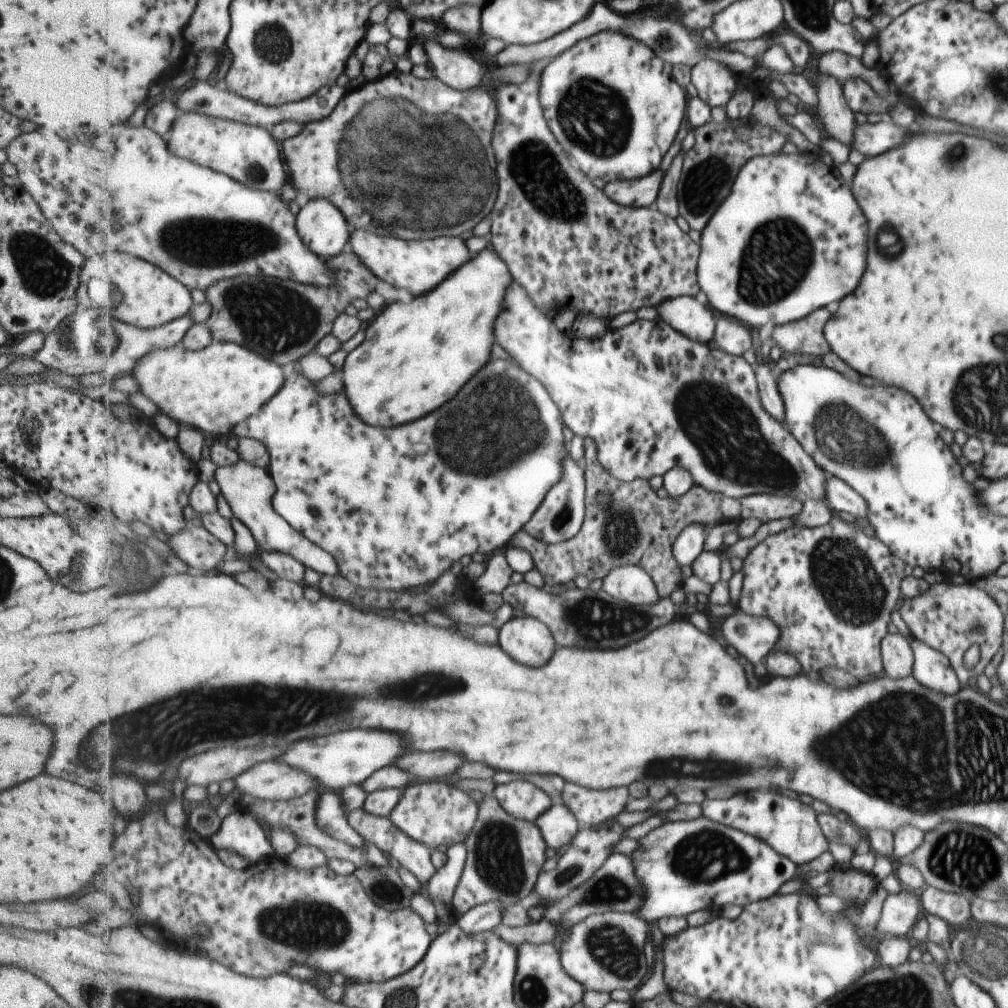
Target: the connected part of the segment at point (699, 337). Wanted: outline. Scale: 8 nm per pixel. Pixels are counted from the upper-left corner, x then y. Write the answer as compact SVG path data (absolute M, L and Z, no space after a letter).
M687 296L663 301L657 314L675 330L700 343L714 343L716 320L705 300Z

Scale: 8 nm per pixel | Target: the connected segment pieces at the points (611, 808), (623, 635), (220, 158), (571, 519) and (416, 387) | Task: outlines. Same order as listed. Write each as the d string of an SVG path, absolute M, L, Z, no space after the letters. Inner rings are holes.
M569 782L563 789L562 799L561 804L570 808L579 824L589 828L621 814L632 798L629 787L597 790Z
M521 581L519 584L509 585L501 596L516 610L522 610L527 616L544 622L552 630L559 648L563 646L579 646L589 650L623 648L631 642L645 638L659 626L667 626L677 616L677 606L673 604L671 598L663 598L654 605L631 604L616 599L603 588L593 591L591 588L574 587L553 595L551 592L545 592L542 587L536 588ZM627 620L629 622L633 620L633 628L623 630L623 622Z
M178 109L170 138L170 149L182 159L199 163L260 191L280 192L287 182L283 170L283 156L277 138L267 128L245 123L210 117L206 114L183 112ZM267 172L267 174L265 174ZM269 176L269 182L267 182Z
M567 457L563 461L565 472L562 474L562 480L547 493L538 512L531 517L531 520L525 525L525 530L540 541L548 545L565 542L573 538L583 526L586 515L586 467L585 462L578 463L576 460Z
M485 248L485 250L479 252L471 262L467 262L467 266L463 266L463 270L459 270L459 274L451 274L451 278L447 278L447 282L443 282L443 286L431 290L431 294L425 294L425 296L421 296L421 298L414 298L410 302L396 301L391 303L381 314L373 317L377 318L375 322L373 322L373 319L370 320L370 324L365 331L366 338L363 344L353 349L348 354L343 370L340 373L347 396L351 398L350 401L353 402L355 410L359 412L359 416L361 416L363 420L367 420L369 424L375 424L375 426L385 426L385 428L419 420L419 418L427 416L429 412L441 408L445 402L453 400L453 398L459 394L459 390L473 378L473 374L477 374L477 372L491 360L489 356L493 354L493 344L496 342L496 322L506 305L508 290L514 283L514 276L512 272L509 272L507 266L508 264L503 262L503 258L500 257L500 254L497 254L497 252L491 250L491 248Z

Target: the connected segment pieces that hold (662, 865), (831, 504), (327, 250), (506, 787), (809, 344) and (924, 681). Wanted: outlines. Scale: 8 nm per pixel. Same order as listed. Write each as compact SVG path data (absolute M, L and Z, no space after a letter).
M705 816L690 821L669 821L639 840L641 847L632 858L638 877L644 887L646 884L646 896L644 906L637 914L653 924L662 918L689 917L705 907L719 910L727 904L735 904L743 908L750 903L765 900L795 874L796 864L776 852L768 842Z
M833 475L826 476L825 504L829 510L835 510L848 519L863 519L868 510L865 501L842 480Z
M329 199L305 200L297 218L303 242L323 259L329 260L349 248L353 228Z
M525 780L496 785L493 795L509 814L534 823L553 806L547 791Z
M824 307L815 309L798 321L777 325L772 328L770 340L782 351L809 356L821 356L829 352L829 345L821 334L829 314Z
M911 638L911 676L929 690L945 694L955 694L960 689L956 674L947 657L921 641Z

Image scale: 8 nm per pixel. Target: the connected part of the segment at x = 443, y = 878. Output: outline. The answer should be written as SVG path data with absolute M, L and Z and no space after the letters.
M457 842L446 849L448 859L445 866L437 869L435 876L427 884L427 897L434 906L437 921L443 920L448 924L457 922L457 914L452 908L454 894L459 884L467 857L466 844Z

